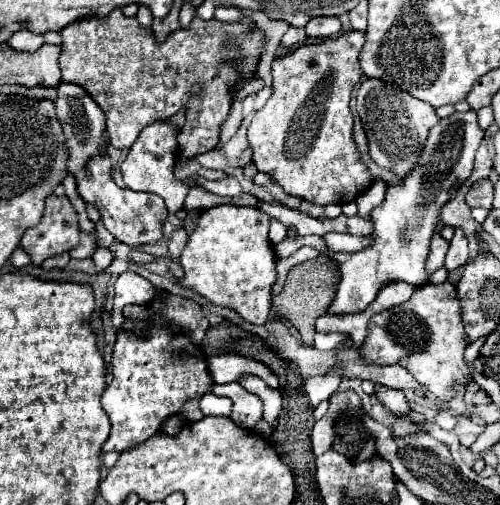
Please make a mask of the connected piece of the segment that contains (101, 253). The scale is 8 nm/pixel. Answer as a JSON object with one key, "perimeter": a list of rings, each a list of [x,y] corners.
{"perimeter":[[[96,245],[94,253],[92,253],[92,259],[94,259],[94,263],[96,263],[96,271],[102,271],[102,269],[106,269],[106,267],[110,265],[110,261],[112,261],[112,253],[110,253],[108,249]]]}

